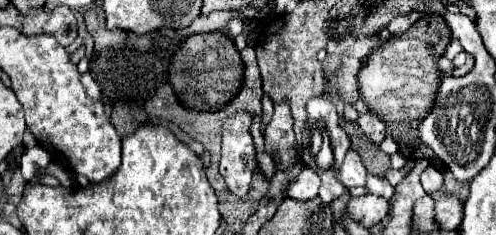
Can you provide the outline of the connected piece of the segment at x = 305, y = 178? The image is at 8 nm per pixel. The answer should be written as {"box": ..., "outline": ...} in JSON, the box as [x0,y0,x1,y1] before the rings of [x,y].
{"box":[288,167,320,201],"outline":[[[304,167],[300,171],[300,175],[290,183],[288,197],[296,199],[296,201],[308,201],[308,199],[314,199],[318,195],[318,187],[320,187],[318,173],[310,167]]]}

